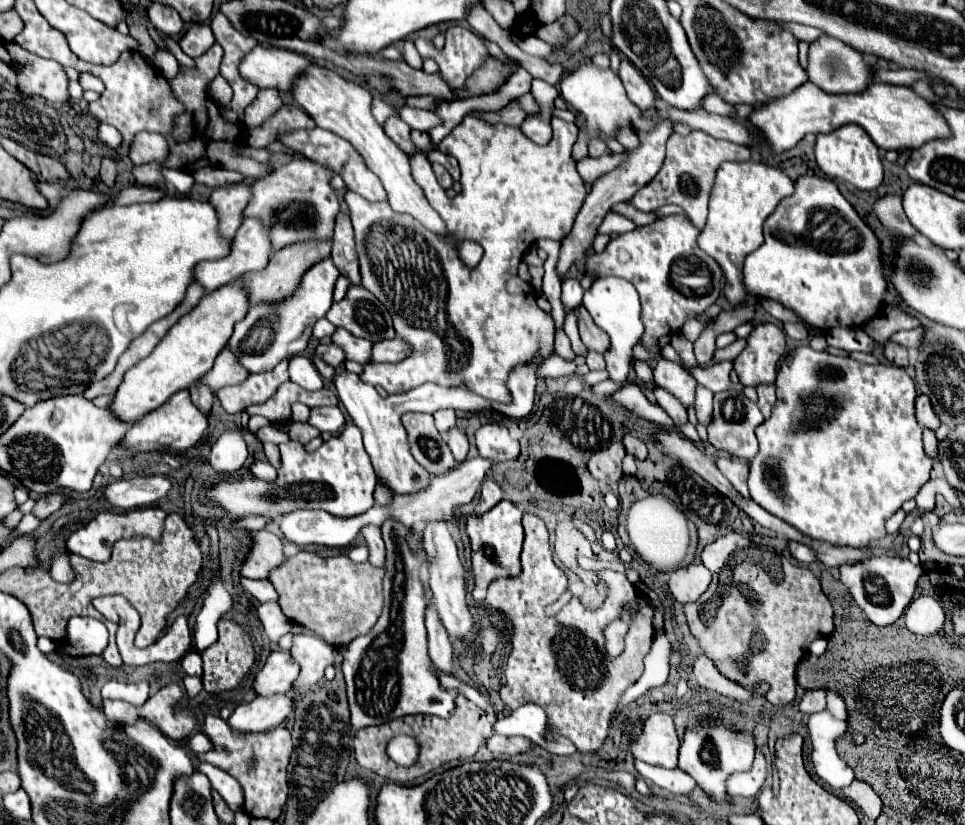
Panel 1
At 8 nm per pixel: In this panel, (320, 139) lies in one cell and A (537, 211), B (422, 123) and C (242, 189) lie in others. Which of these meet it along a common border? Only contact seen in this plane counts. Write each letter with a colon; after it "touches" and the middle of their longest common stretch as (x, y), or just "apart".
A: touches (365, 198)
B: apart
C: apart

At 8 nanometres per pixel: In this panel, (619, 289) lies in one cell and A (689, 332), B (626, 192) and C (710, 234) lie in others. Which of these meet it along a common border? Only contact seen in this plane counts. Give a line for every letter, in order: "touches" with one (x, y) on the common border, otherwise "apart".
A: apart
B: apart
C: apart

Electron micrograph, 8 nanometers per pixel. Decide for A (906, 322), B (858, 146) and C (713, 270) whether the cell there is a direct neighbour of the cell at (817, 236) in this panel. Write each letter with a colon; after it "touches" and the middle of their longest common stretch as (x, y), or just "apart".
A: touches (875, 317)
B: touches (830, 178)
C: apart

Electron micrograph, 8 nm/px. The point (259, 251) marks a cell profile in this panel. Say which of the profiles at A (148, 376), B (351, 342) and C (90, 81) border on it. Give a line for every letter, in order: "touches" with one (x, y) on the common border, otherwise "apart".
A: touches (220, 286)
B: apart
C: apart

